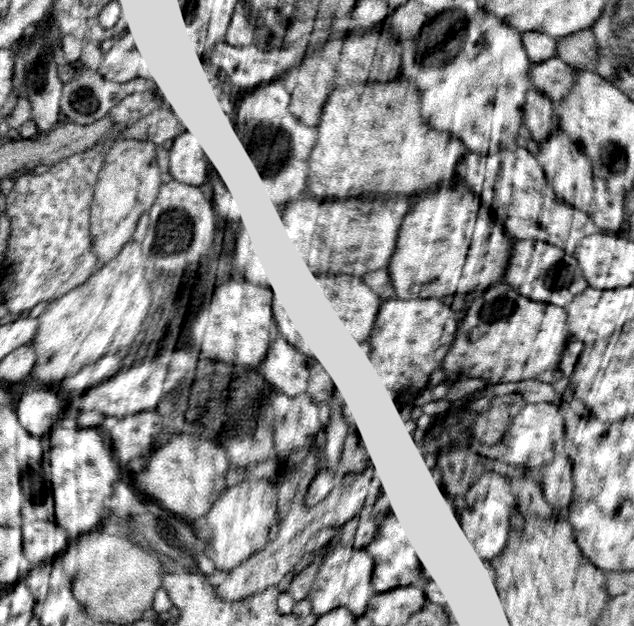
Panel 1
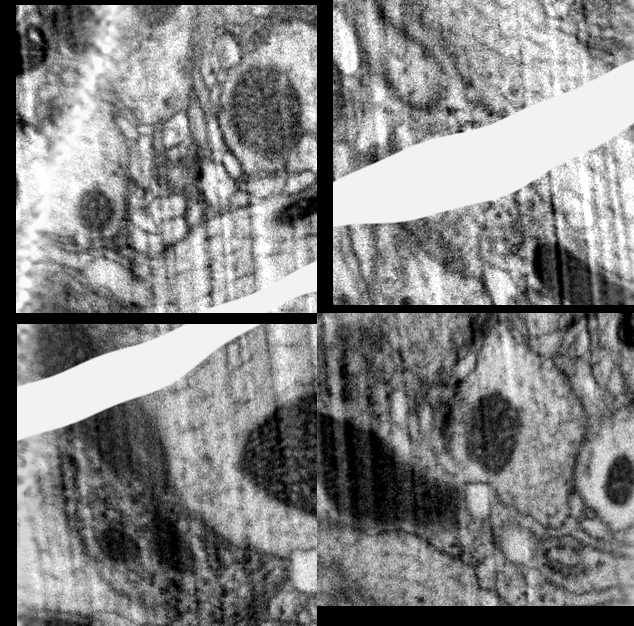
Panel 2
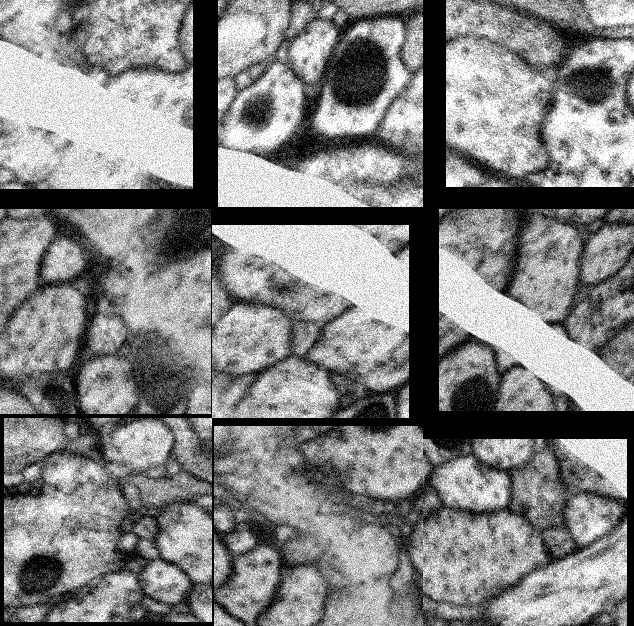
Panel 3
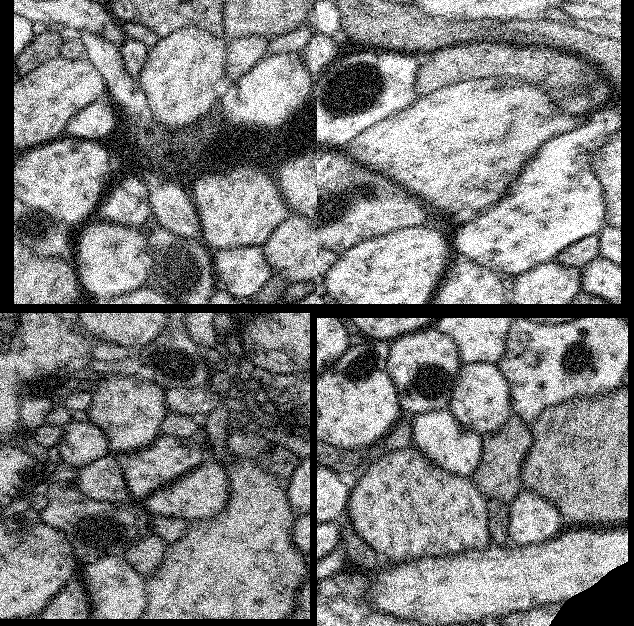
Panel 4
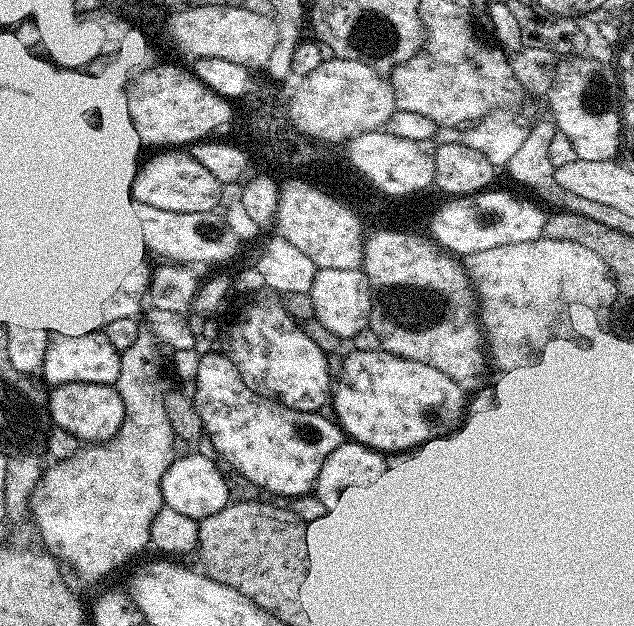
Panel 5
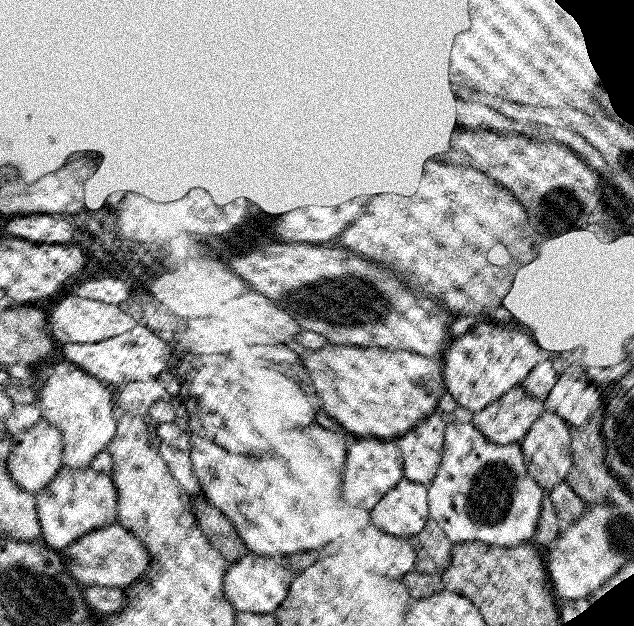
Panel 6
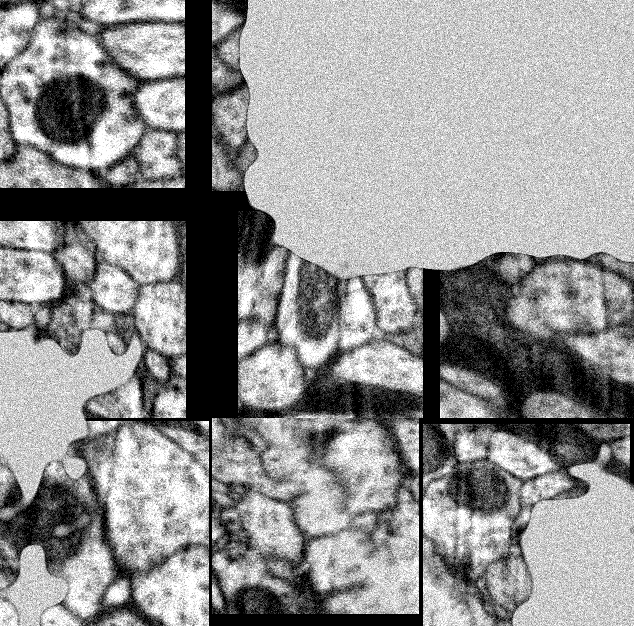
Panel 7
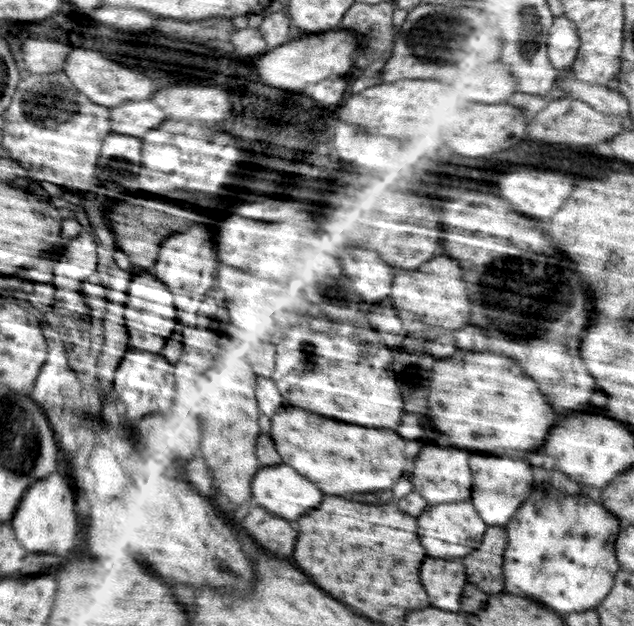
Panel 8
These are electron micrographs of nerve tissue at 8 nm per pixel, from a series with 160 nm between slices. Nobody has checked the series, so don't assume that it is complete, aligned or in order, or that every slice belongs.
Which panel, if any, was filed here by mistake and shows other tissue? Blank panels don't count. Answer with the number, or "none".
2

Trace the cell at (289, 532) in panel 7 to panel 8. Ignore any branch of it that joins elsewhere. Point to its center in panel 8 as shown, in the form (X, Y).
(79, 260)

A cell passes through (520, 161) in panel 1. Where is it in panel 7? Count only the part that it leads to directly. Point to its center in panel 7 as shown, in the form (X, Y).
(7, 31)

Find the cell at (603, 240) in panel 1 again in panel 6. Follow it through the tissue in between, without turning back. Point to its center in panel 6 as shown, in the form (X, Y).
(403, 512)

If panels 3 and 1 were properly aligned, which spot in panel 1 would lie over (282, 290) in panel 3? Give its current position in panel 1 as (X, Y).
(330, 246)

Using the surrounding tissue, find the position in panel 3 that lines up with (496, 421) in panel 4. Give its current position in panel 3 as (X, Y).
(514, 449)

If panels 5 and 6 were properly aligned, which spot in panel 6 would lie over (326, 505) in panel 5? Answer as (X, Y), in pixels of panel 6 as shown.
(359, 514)

